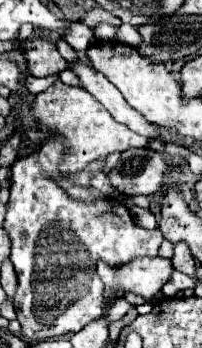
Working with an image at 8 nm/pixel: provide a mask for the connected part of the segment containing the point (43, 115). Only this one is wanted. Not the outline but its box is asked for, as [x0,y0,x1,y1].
[32,79,148,175]

